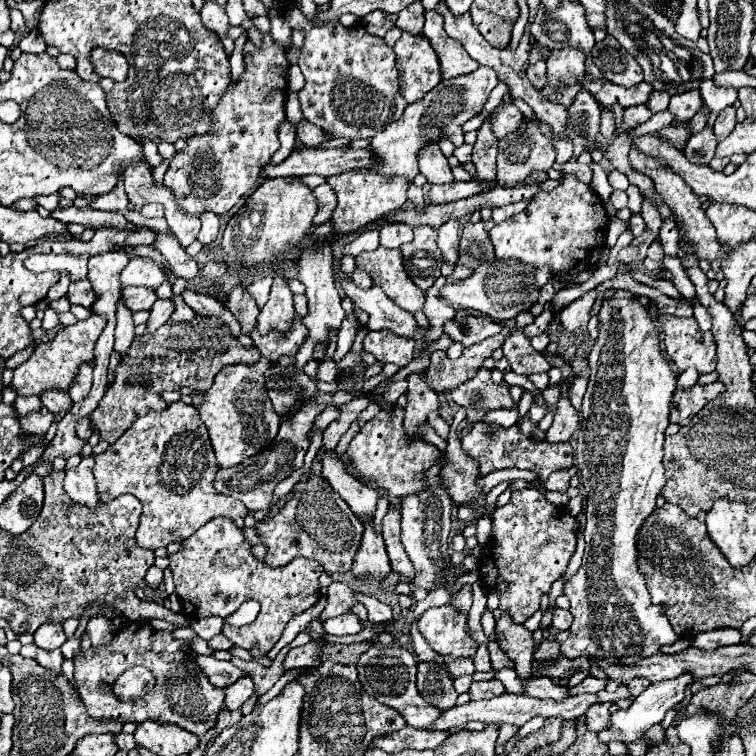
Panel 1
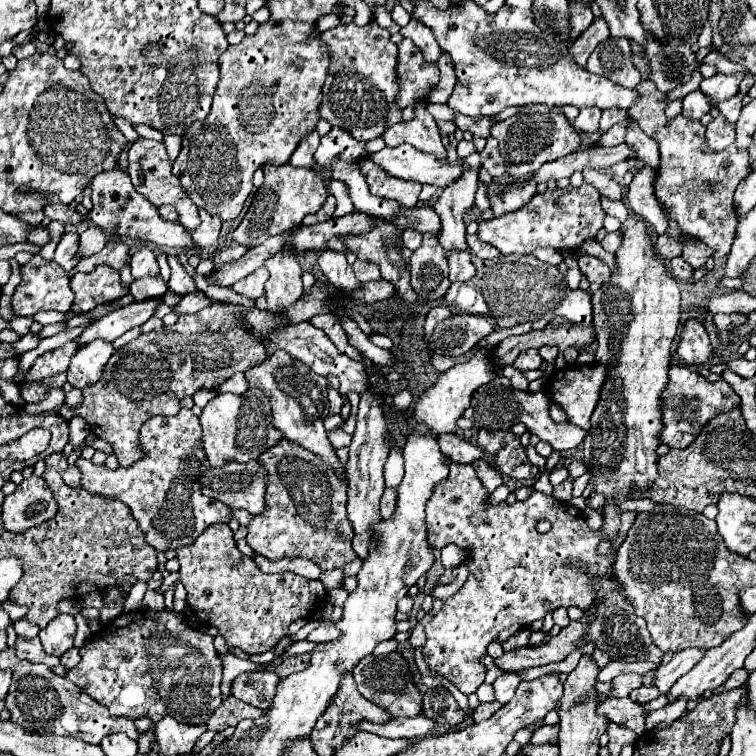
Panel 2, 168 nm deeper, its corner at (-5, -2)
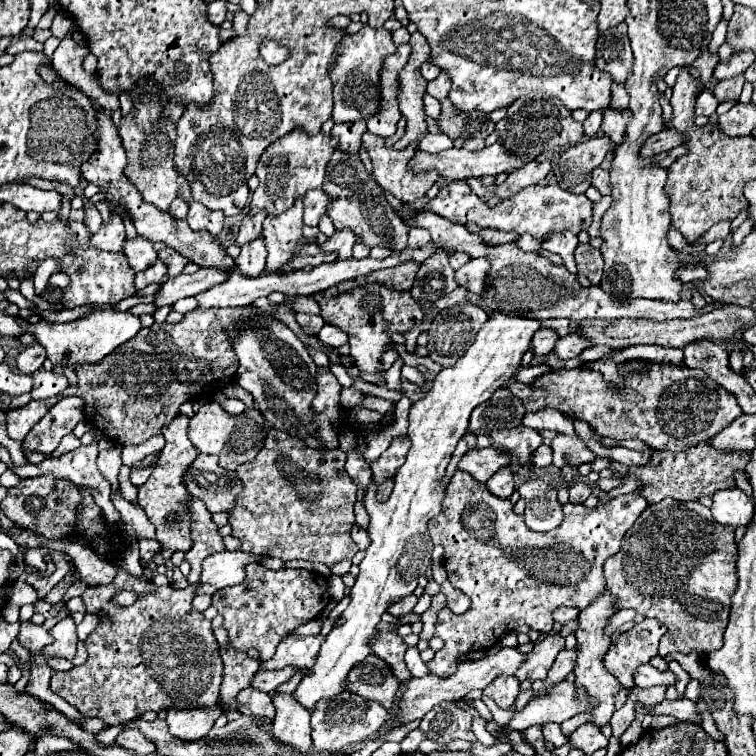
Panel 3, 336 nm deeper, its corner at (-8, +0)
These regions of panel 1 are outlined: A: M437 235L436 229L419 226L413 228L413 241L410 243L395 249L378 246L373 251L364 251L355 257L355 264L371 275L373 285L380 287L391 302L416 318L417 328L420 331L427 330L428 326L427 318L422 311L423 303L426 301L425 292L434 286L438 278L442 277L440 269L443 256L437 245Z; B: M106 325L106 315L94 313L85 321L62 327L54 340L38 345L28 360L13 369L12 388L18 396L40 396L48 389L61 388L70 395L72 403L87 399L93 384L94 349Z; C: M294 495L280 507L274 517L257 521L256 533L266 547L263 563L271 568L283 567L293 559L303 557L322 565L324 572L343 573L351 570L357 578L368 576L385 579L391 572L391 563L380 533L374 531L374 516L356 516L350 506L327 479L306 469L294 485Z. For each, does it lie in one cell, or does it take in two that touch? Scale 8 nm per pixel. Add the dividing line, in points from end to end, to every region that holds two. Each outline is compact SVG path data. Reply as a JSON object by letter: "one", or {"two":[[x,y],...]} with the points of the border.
{"A":{"two":[[400,248],[402,264],[407,276],[424,292]]},"B":{"two":[[92,362],[84,360],[78,366],[70,381],[67,392]]},"C":{"two":[[359,516],[358,518],[363,526],[363,530],[358,548],[353,557],[351,569]]}}

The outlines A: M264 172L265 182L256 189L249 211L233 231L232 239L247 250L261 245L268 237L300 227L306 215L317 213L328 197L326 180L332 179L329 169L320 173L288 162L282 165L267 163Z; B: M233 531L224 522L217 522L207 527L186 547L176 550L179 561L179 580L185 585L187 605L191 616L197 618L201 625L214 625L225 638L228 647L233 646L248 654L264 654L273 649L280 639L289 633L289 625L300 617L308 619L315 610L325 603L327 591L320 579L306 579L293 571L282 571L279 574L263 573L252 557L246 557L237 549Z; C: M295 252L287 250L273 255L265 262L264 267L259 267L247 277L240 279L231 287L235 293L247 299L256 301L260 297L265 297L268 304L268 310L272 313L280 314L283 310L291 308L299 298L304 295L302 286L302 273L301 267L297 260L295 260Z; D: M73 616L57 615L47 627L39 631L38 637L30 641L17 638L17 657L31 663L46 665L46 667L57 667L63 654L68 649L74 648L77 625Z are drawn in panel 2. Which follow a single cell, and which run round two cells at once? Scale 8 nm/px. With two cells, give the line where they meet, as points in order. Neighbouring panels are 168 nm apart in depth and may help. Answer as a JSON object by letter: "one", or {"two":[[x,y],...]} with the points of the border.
{"A":"one","B":"one","C":{"two":[[264,267],[269,274],[264,283],[264,296]]},"D":{"two":[[38,637],[46,652],[60,657]]}}

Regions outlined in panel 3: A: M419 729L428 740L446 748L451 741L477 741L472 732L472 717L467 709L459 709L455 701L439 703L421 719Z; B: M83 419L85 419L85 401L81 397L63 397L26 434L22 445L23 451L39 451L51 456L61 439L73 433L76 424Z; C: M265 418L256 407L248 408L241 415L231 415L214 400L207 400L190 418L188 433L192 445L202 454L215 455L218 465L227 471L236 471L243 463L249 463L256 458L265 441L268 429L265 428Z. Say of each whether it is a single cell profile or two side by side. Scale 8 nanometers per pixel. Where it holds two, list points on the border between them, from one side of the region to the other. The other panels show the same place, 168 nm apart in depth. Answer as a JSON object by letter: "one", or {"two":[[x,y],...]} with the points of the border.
{"A":"one","B":"one","C":"one"}

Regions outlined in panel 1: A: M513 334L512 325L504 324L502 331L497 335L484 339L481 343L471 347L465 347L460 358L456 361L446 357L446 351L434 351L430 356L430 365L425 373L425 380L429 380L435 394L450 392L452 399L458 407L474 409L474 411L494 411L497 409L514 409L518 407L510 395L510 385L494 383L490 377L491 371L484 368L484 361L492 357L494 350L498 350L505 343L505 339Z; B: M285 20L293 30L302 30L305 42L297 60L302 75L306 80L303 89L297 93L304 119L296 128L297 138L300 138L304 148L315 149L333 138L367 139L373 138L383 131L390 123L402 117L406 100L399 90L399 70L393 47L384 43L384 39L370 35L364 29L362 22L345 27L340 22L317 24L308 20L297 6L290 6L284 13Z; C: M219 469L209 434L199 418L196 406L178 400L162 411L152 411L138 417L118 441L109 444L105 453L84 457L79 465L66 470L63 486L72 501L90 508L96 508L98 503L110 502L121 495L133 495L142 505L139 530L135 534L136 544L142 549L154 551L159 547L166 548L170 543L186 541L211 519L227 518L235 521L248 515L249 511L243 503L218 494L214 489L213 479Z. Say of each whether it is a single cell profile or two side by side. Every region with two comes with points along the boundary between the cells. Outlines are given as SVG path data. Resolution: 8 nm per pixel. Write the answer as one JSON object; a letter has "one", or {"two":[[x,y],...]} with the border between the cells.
{"A":{"two":[[483,368],[469,381],[461,382],[448,390]]},"B":{"two":[[304,119],[319,126],[333,137]]},"C":{"two":[[92,456],[94,486],[100,501]]}}

